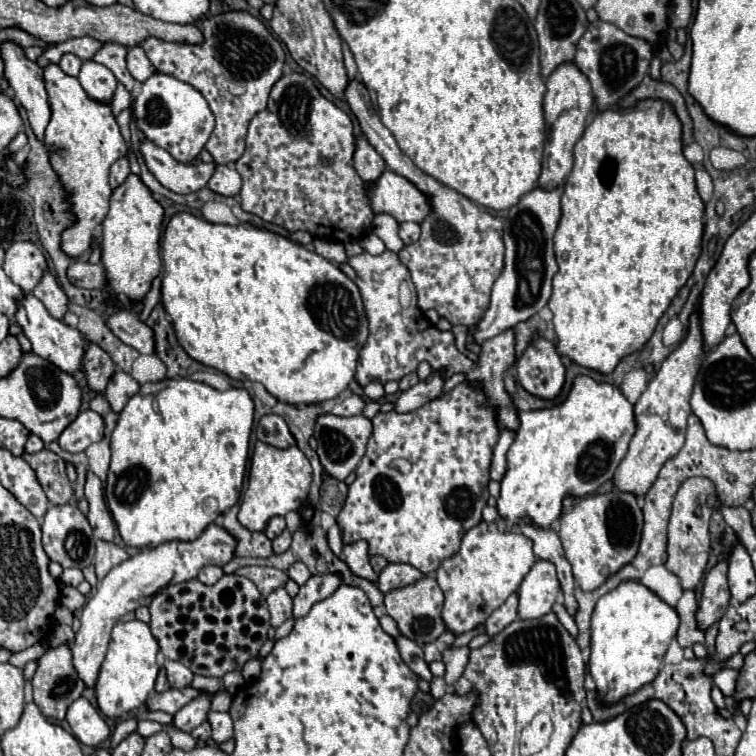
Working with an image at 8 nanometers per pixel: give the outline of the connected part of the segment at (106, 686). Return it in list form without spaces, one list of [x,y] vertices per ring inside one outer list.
[[[138,619],[116,623],[112,629],[108,655],[102,663],[98,683],[94,687],[96,701],[100,711],[106,717],[120,717],[140,705],[148,699],[148,695],[154,691],[156,675],[158,675],[158,641],[154,639],[150,627]]]

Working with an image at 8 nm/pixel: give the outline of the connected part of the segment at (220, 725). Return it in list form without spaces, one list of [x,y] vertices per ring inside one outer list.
[[[210,711],[208,713],[208,721],[212,725],[212,739],[220,745],[228,739],[232,739],[234,735],[234,725],[232,725],[232,719],[228,713],[214,713]]]

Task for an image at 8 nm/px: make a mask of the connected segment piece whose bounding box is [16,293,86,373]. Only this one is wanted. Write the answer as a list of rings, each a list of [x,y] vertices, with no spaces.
[[[24,293],[20,299],[18,299],[18,311],[16,311],[16,323],[20,325],[22,333],[30,339],[32,343],[32,351],[48,361],[52,361],[56,367],[60,367],[62,371],[68,371],[68,373],[74,373],[76,369],[80,369],[80,363],[82,363],[82,355],[84,355],[84,349],[86,349],[86,341],[82,339],[82,335],[68,327],[66,323],[62,323],[60,319],[54,319],[44,303],[40,299],[36,299],[32,293]]]

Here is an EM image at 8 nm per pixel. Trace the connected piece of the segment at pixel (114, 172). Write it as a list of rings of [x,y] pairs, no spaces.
[[[122,157],[110,167],[110,187],[116,189],[118,185],[122,185],[128,175],[130,175],[130,163],[126,157]]]

